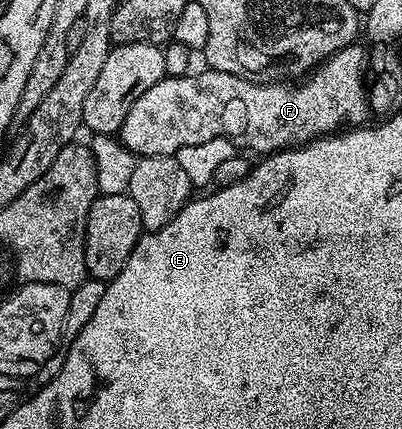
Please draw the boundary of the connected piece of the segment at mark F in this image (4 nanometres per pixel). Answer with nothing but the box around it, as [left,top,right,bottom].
[118,45,369,157]

